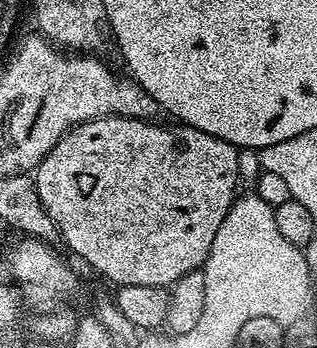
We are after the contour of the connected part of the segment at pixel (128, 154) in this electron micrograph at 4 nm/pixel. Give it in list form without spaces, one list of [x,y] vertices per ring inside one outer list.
[[[111,116],[109,118],[94,119],[85,122],[79,127],[74,127],[67,132],[59,144],[39,162],[33,172],[35,180],[35,191],[39,195],[41,205],[52,217],[59,230],[60,240],[79,257],[81,257],[91,268],[99,274],[115,283],[116,286],[132,287],[169,287],[189,272],[200,270],[207,262],[209,249],[212,248],[213,240],[221,227],[232,204],[237,198],[240,190],[239,169],[240,148],[235,147],[229,141],[215,139],[209,133],[201,133],[187,124],[173,123],[171,127],[161,125],[157,121],[134,119],[131,116]]]

